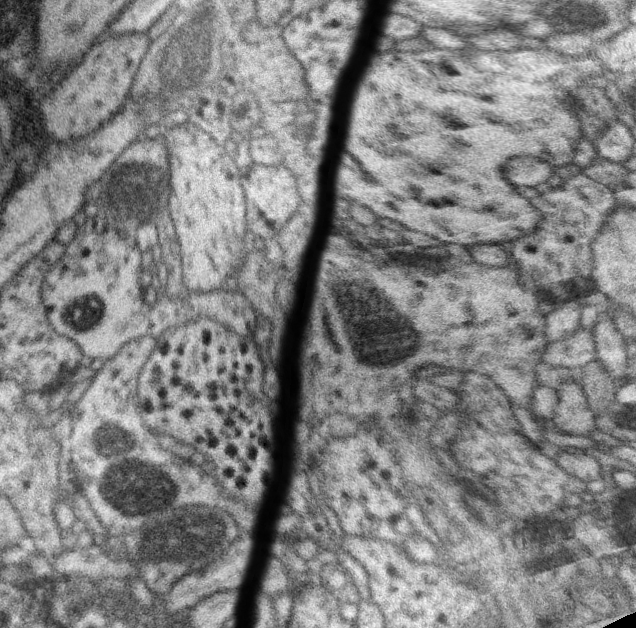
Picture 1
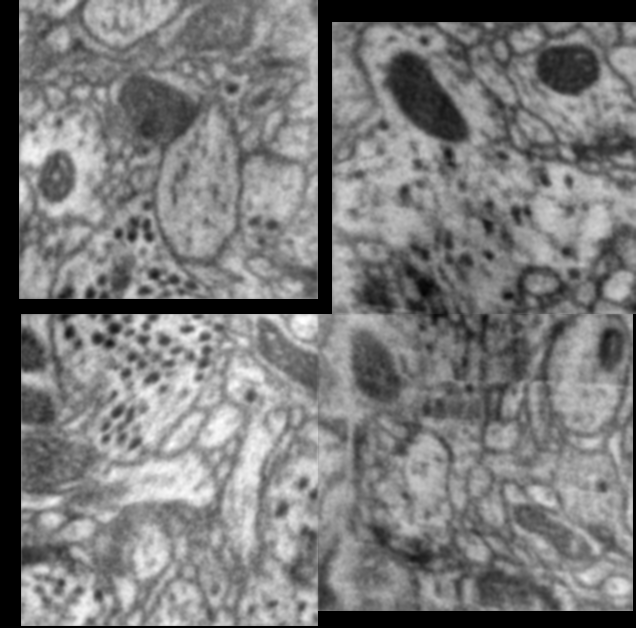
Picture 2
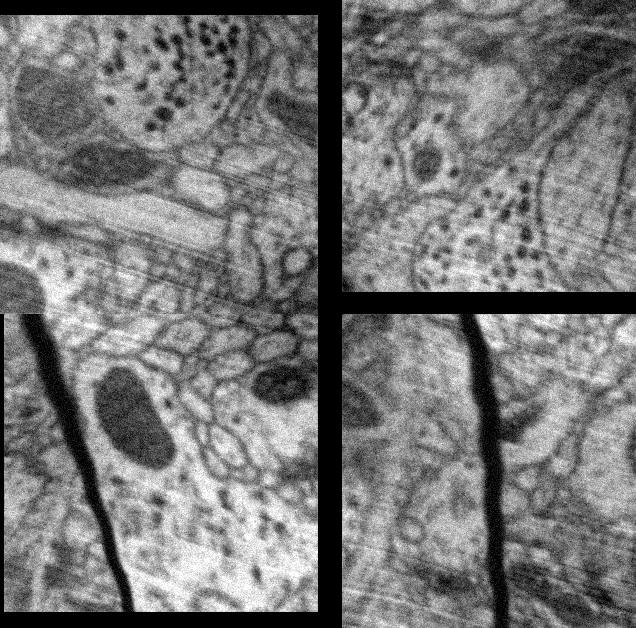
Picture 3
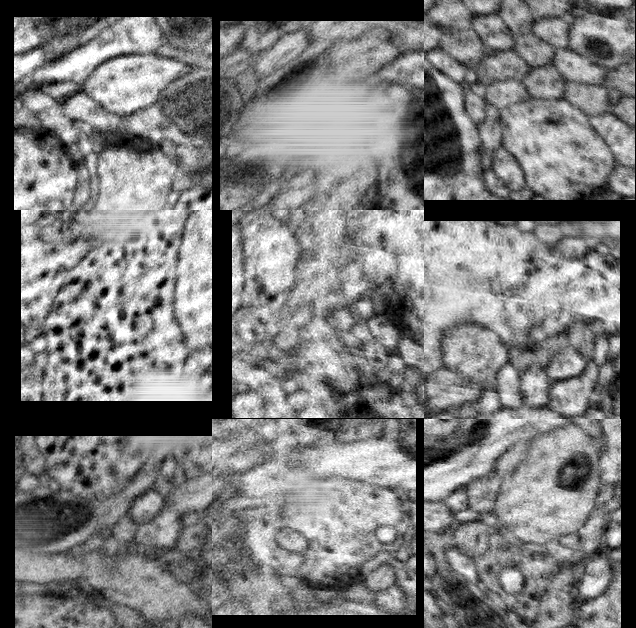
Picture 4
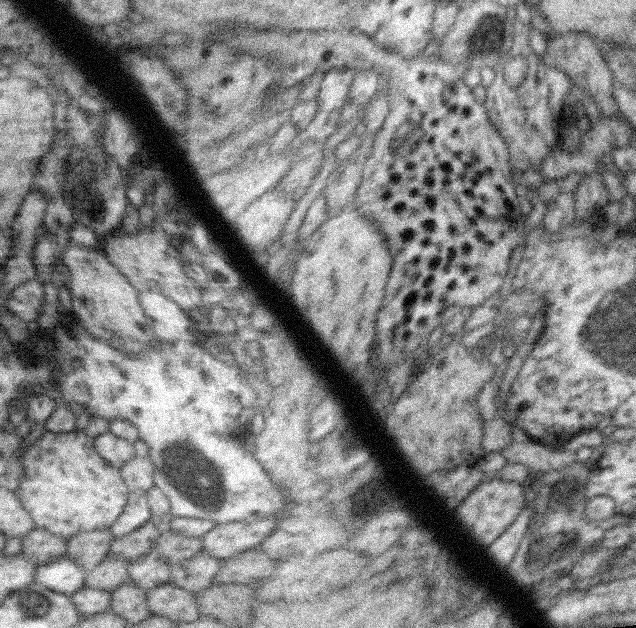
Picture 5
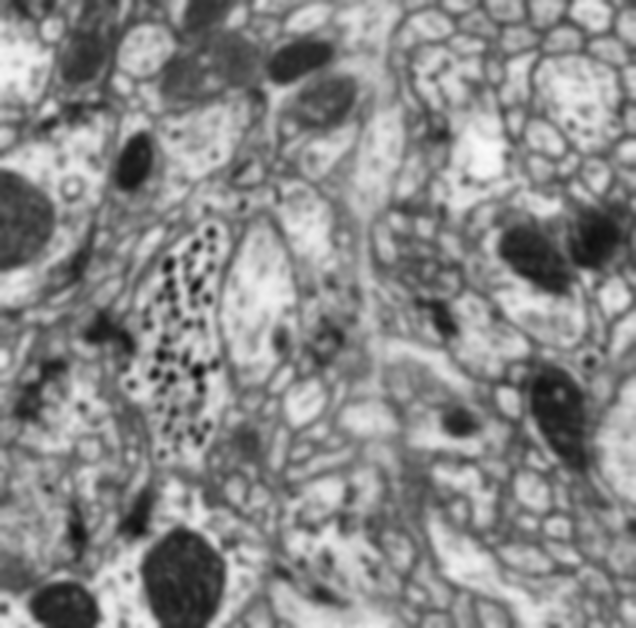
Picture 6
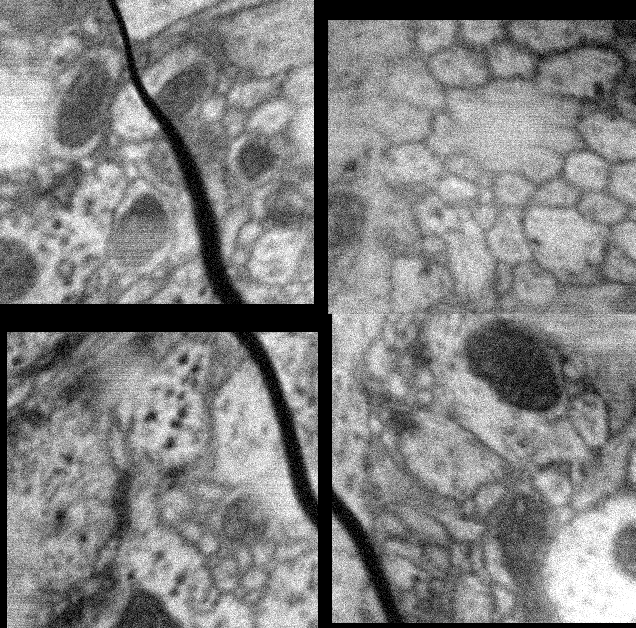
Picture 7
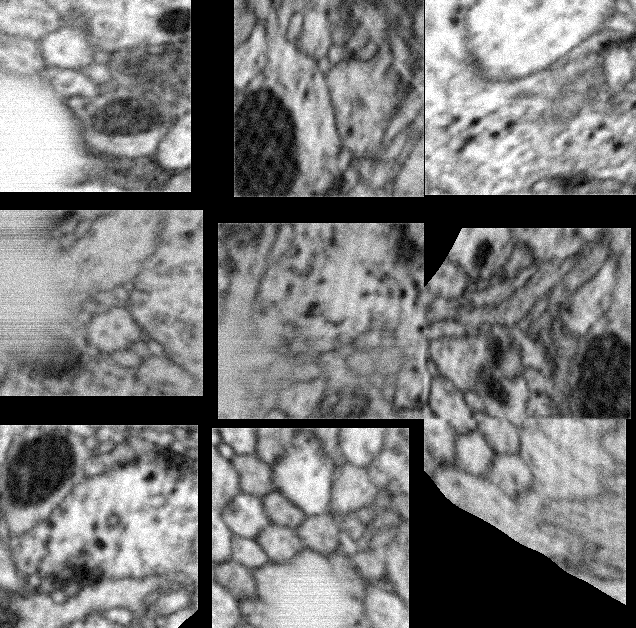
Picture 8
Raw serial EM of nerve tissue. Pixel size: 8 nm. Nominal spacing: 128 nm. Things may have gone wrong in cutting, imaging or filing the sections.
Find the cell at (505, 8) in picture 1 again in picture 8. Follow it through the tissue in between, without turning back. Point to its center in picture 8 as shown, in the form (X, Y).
(301, 471)

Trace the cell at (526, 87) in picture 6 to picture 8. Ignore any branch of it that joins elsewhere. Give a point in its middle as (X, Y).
(350, 488)

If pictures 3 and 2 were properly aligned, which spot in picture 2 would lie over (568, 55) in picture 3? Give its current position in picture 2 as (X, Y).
(164, 106)

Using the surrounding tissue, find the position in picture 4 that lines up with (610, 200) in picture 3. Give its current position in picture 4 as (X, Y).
(238, 270)

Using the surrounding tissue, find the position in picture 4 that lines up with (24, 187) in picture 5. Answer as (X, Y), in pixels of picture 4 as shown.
(528, 454)

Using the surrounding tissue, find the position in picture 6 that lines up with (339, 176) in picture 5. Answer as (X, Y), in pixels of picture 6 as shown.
(250, 396)

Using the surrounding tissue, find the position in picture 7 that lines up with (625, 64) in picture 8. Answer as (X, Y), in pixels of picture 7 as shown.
(143, 459)

